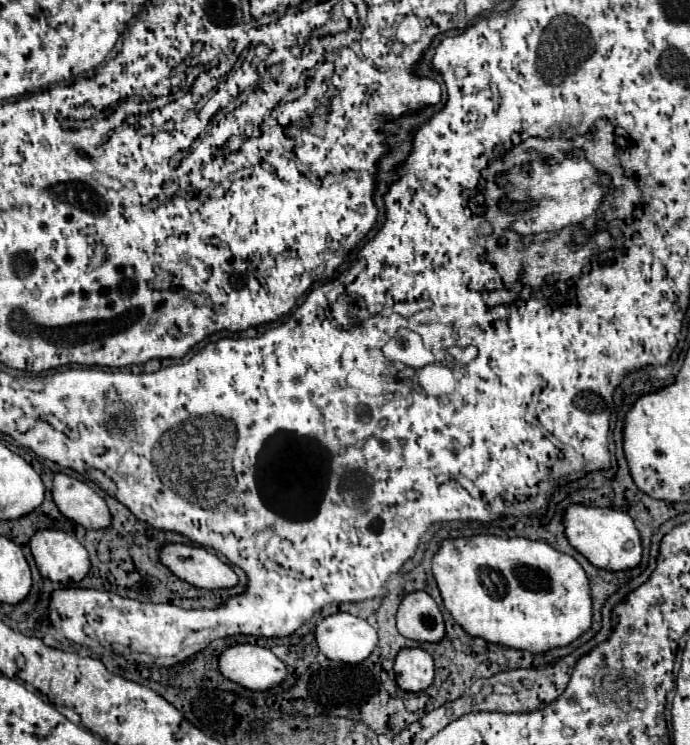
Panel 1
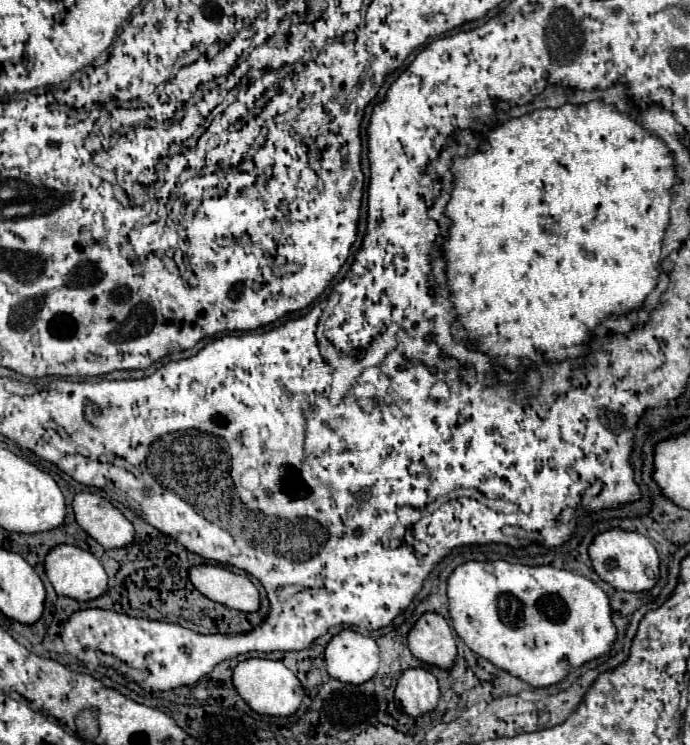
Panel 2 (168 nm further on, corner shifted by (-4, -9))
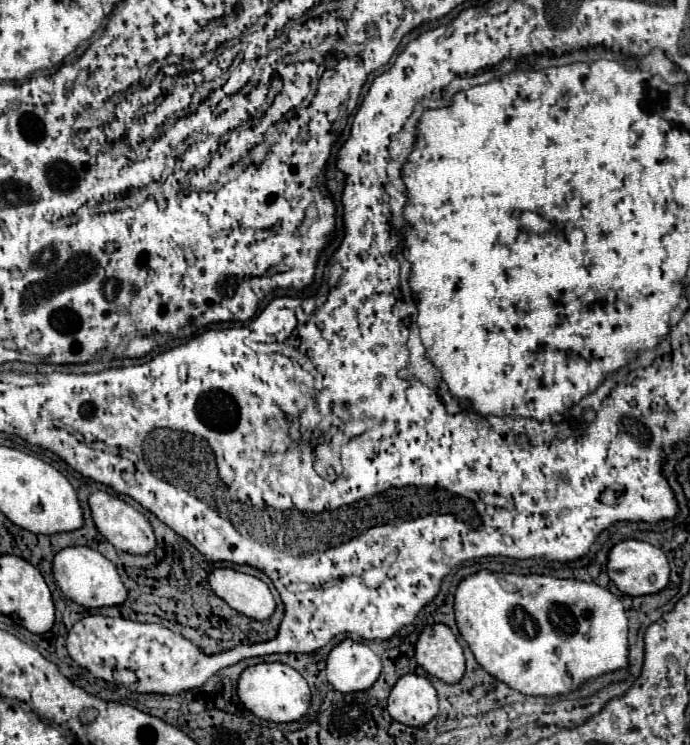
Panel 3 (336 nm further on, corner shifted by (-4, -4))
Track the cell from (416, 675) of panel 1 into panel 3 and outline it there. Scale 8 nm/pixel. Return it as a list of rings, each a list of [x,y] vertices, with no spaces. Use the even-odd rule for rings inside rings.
[[[407,673],[391,689],[387,711],[407,727],[423,727],[437,713],[437,693],[427,677]]]

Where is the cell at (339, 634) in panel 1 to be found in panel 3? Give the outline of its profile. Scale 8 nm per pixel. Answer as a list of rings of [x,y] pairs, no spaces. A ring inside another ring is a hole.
[[[345,639],[329,653],[325,673],[335,691],[367,691],[381,675],[381,659],[369,645]]]

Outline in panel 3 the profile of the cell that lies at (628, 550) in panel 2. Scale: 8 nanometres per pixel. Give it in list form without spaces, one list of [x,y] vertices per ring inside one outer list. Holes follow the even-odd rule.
[[[627,539],[617,543],[611,551],[609,551],[609,561],[607,561],[607,573],[611,577],[611,581],[617,585],[617,589],[625,595],[631,597],[641,597],[641,595],[653,595],[659,593],[667,587],[669,583],[669,563],[665,553],[649,543],[643,541],[635,541],[635,539]]]

